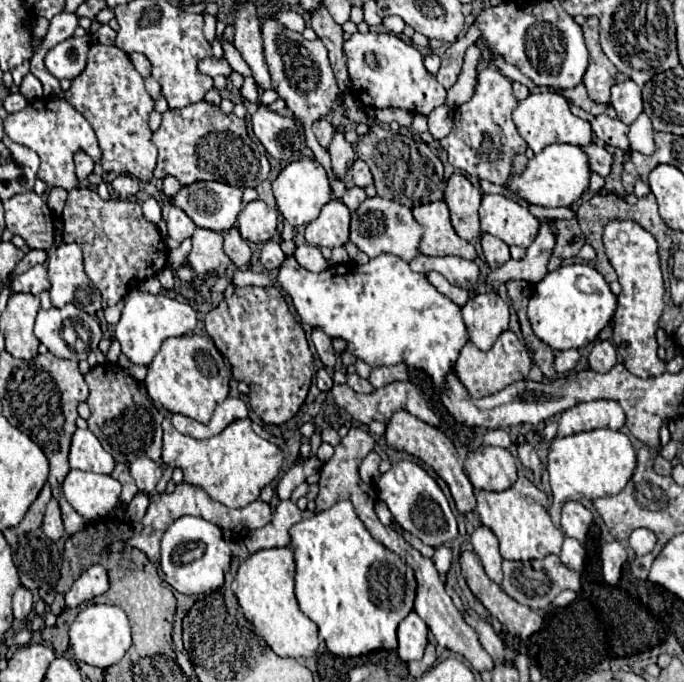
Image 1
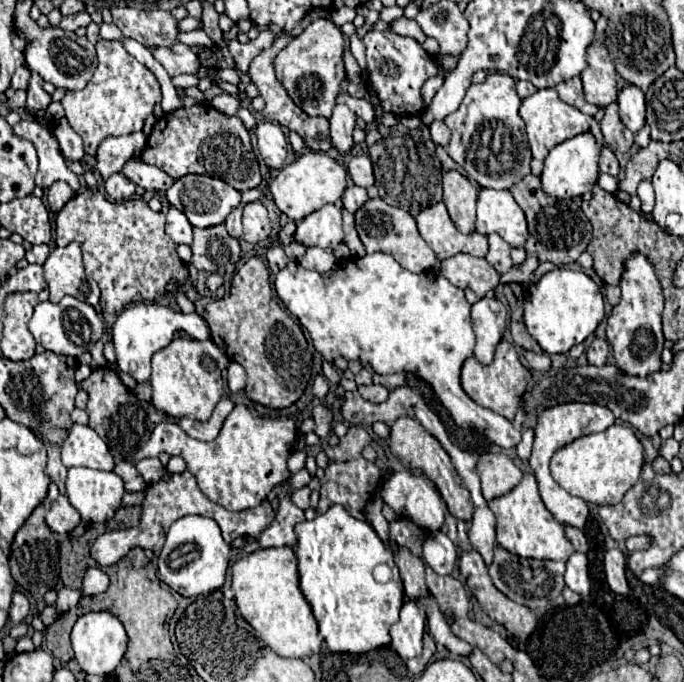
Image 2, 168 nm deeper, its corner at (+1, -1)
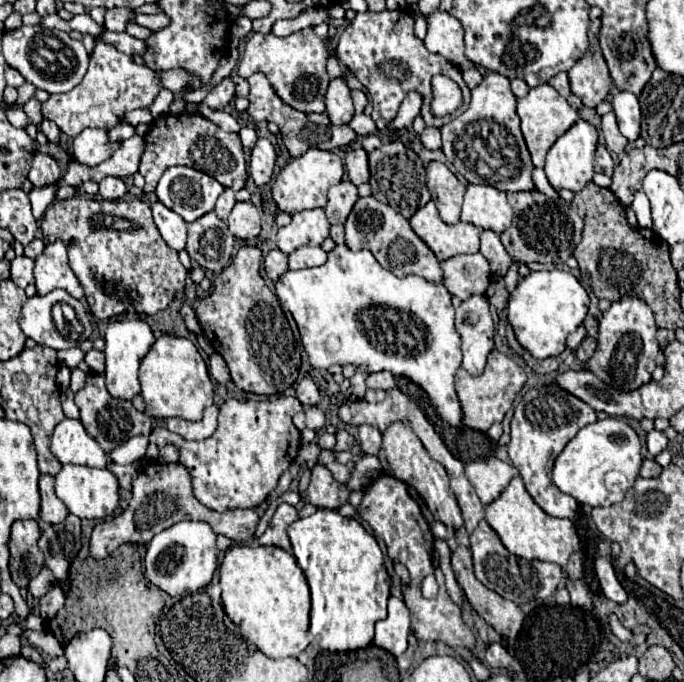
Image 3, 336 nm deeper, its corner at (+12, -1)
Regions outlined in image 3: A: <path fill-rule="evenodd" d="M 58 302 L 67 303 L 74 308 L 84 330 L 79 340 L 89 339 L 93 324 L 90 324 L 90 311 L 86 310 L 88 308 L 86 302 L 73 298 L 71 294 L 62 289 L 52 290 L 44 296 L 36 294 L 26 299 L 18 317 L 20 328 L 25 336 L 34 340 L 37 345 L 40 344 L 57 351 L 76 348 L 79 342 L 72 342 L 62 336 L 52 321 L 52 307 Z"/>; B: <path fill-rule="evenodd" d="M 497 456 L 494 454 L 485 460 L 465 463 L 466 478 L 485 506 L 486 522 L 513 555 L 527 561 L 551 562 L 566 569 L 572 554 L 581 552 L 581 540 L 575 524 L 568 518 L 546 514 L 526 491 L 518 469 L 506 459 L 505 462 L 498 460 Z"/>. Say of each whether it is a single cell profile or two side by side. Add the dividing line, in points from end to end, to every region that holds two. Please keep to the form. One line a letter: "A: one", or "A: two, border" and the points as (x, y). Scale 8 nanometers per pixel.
A: one
B: two, border (518, 476), (502, 491), (485, 507)

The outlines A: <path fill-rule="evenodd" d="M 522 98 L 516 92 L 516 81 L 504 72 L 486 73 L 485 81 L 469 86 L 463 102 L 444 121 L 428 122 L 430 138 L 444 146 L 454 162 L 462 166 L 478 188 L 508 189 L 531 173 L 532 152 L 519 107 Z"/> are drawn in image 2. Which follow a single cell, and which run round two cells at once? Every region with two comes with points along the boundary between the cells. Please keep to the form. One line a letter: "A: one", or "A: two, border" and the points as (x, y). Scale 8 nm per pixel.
A: two, border (444, 120), (444, 123), (450, 130), (450, 137), (446, 146)

